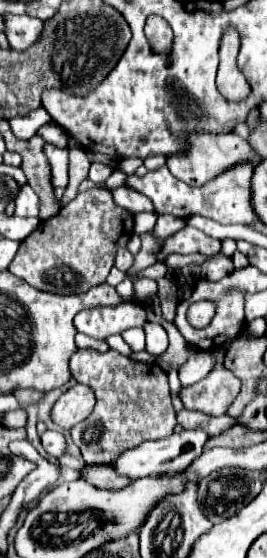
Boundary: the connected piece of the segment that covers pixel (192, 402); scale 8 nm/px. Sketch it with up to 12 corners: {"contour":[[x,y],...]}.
{"contour":[[215,354],[210,376],[182,388],[188,410],[222,416],[238,396],[240,380]]}

